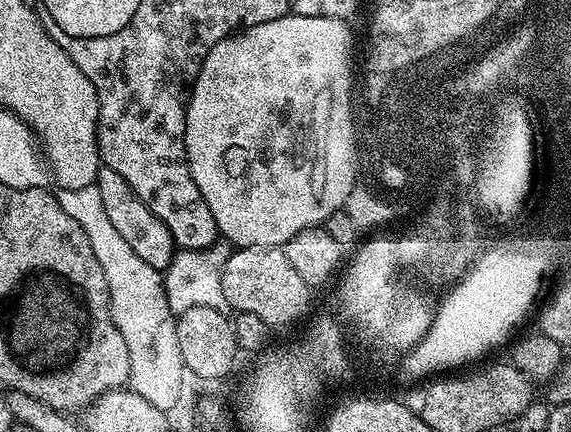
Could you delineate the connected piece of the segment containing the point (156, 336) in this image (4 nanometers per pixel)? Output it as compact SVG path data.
M97 187L88 189L58 189L56 196L58 205L80 227L84 227L84 235L88 235L88 243L92 247L92 255L96 255L96 263L104 271L104 279L108 283L110 296L110 314L128 345L128 359L130 360L129 388L136 395L143 397L156 391L156 369L152 369L152 347L156 349L156 341L166 341L166 333L176 331L174 322L176 314L169 307L168 295L165 291L163 274L159 270L148 267L128 242L116 232L116 227L108 220L104 212L104 203L100 200Z

